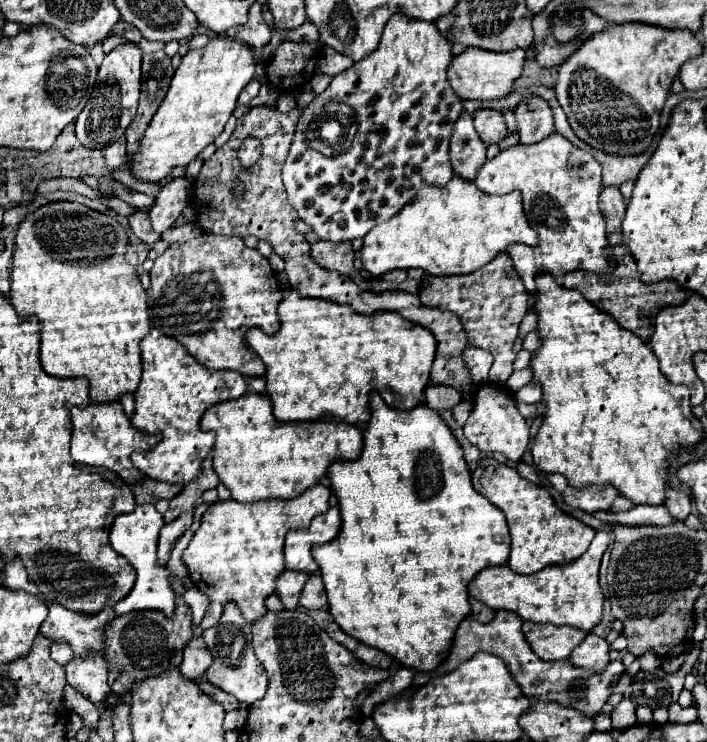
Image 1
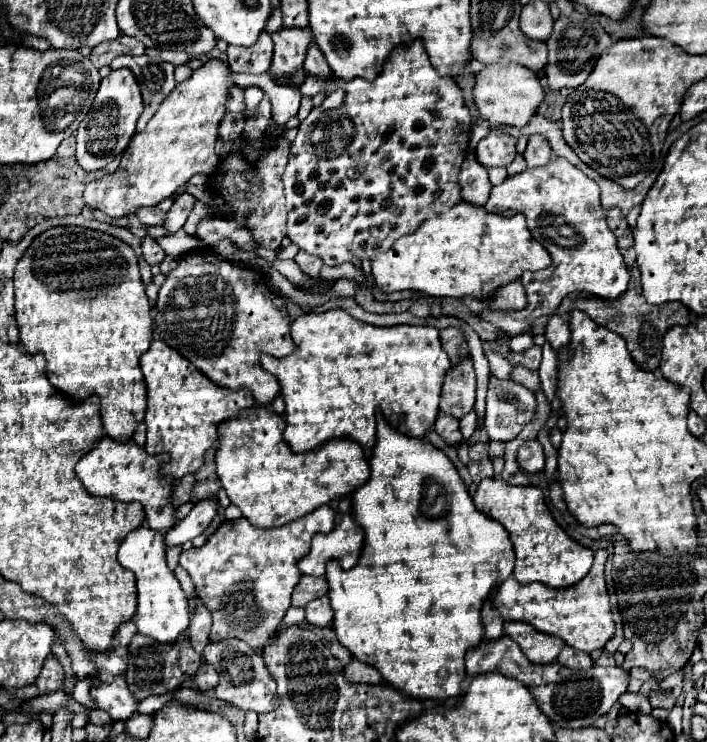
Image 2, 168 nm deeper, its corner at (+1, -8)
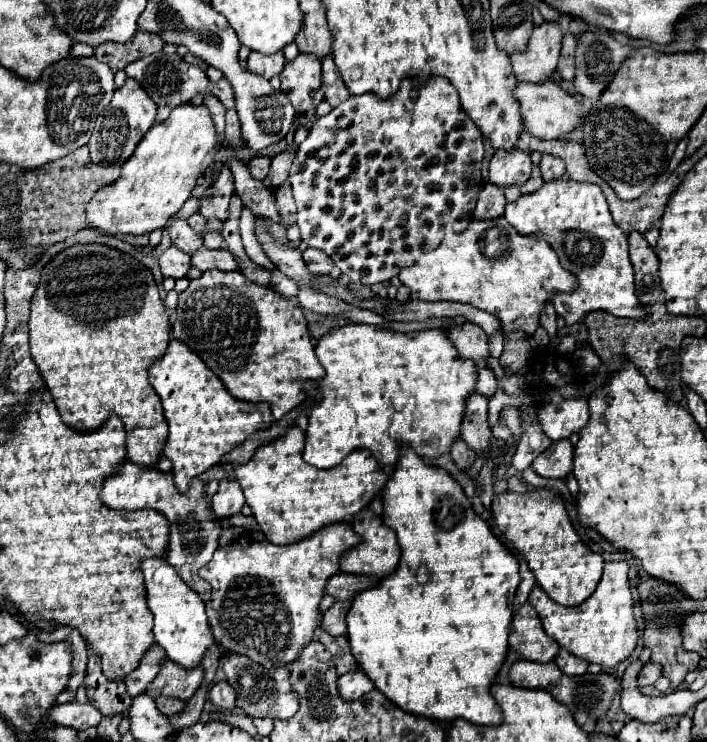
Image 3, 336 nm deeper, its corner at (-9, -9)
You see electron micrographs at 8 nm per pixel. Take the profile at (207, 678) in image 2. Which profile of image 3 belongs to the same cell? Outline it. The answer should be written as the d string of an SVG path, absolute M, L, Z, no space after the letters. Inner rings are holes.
M218 681L210 689L210 701L222 711L230 711L236 703L236 691L228 685L228 681Z

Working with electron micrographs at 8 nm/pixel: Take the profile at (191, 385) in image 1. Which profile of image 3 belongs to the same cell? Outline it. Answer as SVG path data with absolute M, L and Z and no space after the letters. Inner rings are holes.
M170 339L166 353L150 367L150 383L162 399L168 423L168 439L164 455L172 461L174 481L179 493L188 491L192 477L220 463L222 455L242 443L256 429L270 427L270 405L240 401L228 393L224 383L188 349L188 345Z

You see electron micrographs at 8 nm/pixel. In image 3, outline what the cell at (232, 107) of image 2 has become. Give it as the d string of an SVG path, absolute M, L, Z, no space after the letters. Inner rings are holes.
M160 51L160 53L156 53L156 55L148 55L148 57L144 57L144 59L138 59L138 61L130 63L130 65L126 67L126 75L128 75L128 77L134 77L134 79L146 89L146 93L156 101L156 105L158 105L156 121L158 121L158 123L162 123L176 105L182 105L182 103L192 101L192 97L194 97L196 93L208 93L208 91L212 91L212 93L224 103L226 109L230 109L230 107L236 105L236 101L234 101L234 89L232 89L230 81L220 79L218 83L212 83L200 67L186 63L186 61L184 61L182 57L178 57L176 53L174 53L174 55L168 55L168 53Z

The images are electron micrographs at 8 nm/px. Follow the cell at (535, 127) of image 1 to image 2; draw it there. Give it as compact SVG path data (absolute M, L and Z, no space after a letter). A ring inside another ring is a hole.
M534 134L534 136L530 136L530 140L528 140L524 158L526 158L526 162L528 162L528 168L546 166L546 164L552 160L552 152L550 152L550 146L546 144L546 140L542 140L542 136Z

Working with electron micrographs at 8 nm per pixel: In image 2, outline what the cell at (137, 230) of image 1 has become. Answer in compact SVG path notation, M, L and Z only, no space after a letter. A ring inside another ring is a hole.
M146 236L146 238L142 240L142 252L144 252L144 260L146 260L150 266L160 264L160 262L166 258L166 252L164 252L164 250L156 244L156 240L150 238L150 236Z

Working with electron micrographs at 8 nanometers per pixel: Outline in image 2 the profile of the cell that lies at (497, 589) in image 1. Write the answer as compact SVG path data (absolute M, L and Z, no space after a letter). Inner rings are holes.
M598 550L594 556L592 570L578 582L578 586L570 586L566 590L548 588L544 584L532 582L532 584L520 584L514 576L510 576L496 592L494 608L504 616L504 620L522 620L526 624L532 624L538 632L552 634L564 640L564 644L582 650L582 652L594 652L604 650L606 644L614 638L614 618L612 618L612 606L606 590L604 580L604 564L608 560L606 550Z

